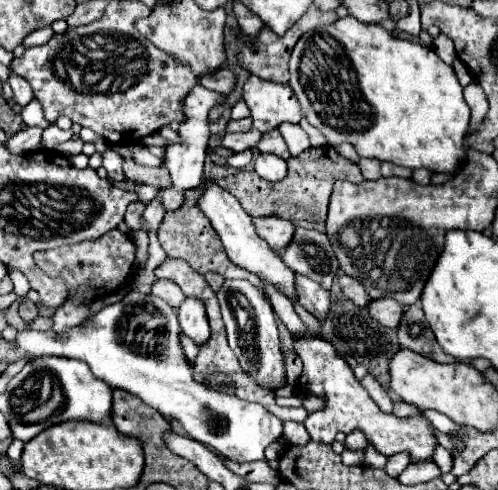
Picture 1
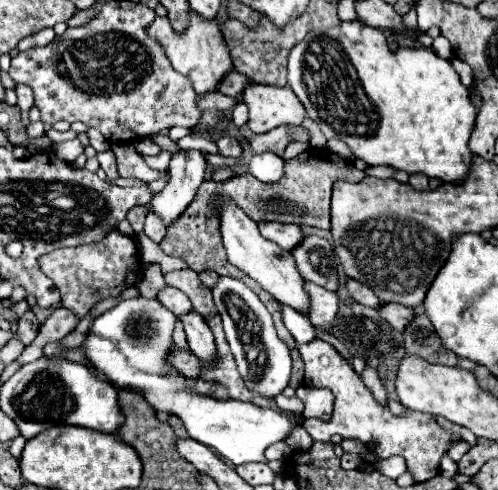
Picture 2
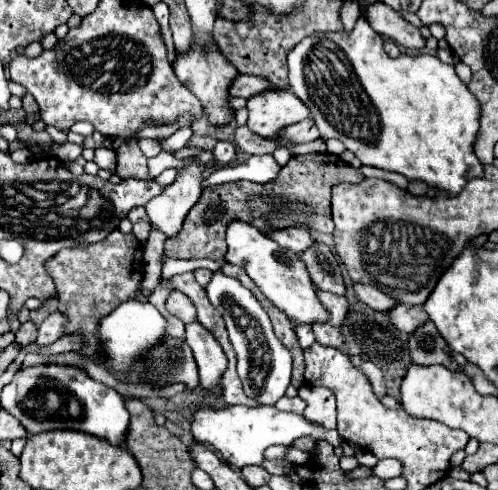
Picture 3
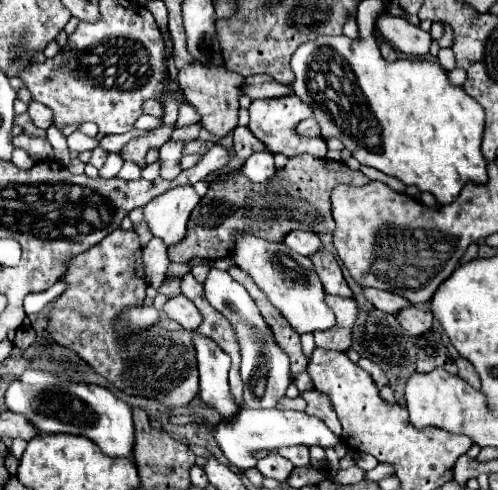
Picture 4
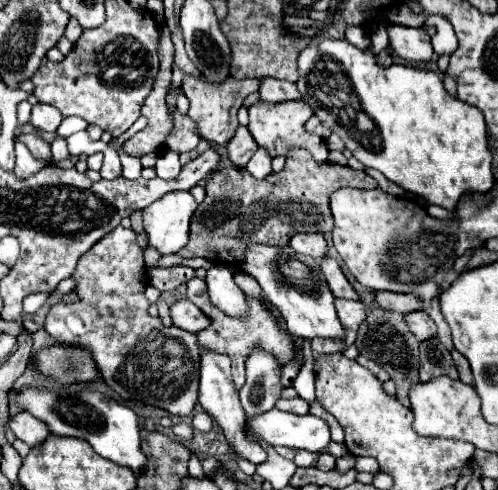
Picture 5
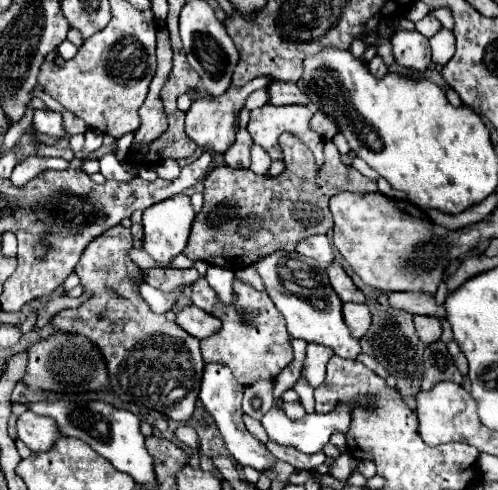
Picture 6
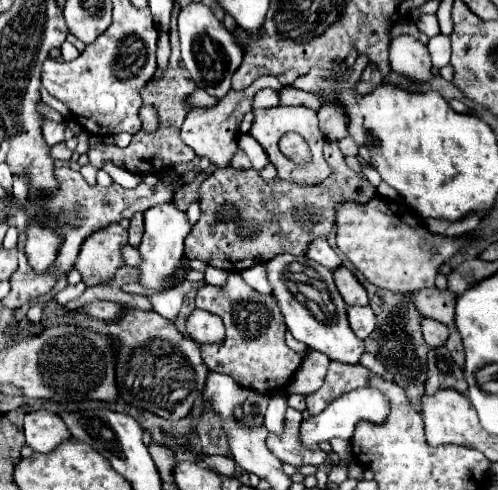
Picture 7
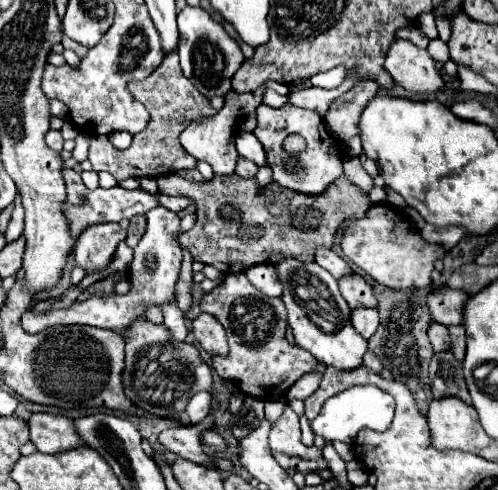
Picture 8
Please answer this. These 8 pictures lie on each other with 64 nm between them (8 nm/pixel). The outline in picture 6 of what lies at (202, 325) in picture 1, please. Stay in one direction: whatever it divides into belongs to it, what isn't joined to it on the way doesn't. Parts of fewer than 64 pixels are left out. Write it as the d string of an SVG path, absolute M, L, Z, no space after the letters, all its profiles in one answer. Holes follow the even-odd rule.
M206 362L204 366L204 374L202 374L202 388L200 388L200 402L202 406L214 416L216 426L220 430L220 434L224 436L224 442L230 450L230 454L236 458L236 462L240 466L252 466L258 472L266 470L268 466L272 466L274 456L270 454L270 450L264 444L260 444L244 426L244 412L240 408L242 402L242 386L236 384L230 368L222 362Z

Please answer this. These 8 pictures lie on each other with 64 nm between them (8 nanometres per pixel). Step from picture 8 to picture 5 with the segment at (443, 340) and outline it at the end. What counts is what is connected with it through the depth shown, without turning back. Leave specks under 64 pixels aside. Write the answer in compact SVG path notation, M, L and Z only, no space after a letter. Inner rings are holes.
M414 310L414 312L408 312L404 316L410 332L418 338L418 340L426 340L426 338L432 338L436 334L436 324L434 320L424 312L424 310Z

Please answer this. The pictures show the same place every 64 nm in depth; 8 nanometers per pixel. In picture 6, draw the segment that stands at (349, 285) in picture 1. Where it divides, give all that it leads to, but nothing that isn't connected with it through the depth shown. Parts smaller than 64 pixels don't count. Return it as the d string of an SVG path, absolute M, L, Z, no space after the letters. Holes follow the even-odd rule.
M390 292L388 304L396 310L404 310L410 314L426 314L426 316L444 316L444 306L434 302L434 296L424 292Z

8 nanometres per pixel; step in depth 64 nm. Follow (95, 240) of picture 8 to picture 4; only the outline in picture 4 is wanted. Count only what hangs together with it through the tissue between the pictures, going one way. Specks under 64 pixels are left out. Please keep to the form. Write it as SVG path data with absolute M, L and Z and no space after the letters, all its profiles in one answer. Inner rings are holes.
M114 230L108 234L100 244L92 246L78 256L72 256L66 264L66 272L62 276L66 282L64 294L54 302L54 308L48 316L48 330L56 344L74 350L84 362L88 362L100 376L104 376L112 386L120 388L126 394L138 394L156 398L162 404L186 406L198 394L198 366L196 366L196 352L192 346L192 336L188 330L168 332L160 330L158 326L152 332L132 336L128 342L116 340L112 332L112 320L120 314L126 306L138 306L146 298L146 282L144 282L144 266L142 266L142 246L138 242L138 234L134 230Z

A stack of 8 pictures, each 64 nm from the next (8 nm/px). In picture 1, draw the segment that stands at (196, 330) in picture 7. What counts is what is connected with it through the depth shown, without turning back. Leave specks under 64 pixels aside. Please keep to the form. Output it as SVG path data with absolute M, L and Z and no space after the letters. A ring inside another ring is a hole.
M158 278L154 280L152 284L152 294L166 300L172 308L178 308L180 300L184 300L184 292L180 290L178 284L174 284L172 280L164 280L164 278Z

